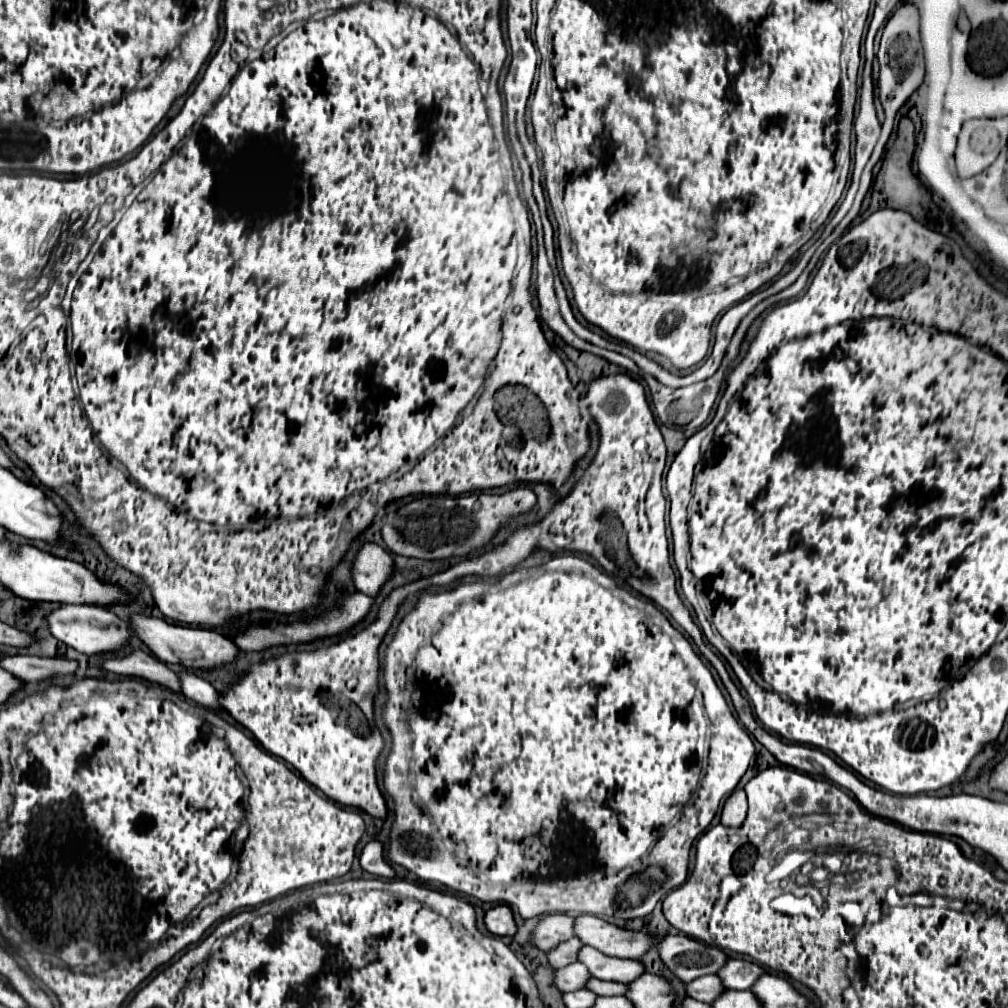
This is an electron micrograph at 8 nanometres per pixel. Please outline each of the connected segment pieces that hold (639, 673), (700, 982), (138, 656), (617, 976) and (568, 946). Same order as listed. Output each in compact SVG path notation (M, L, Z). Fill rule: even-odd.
M572 553L553 557L547 563L537 566L537 568L531 568L531 570L515 570L511 574L505 574L495 584L475 582L475 584L463 584L463 586L455 585L451 589L436 593L435 596L427 592L422 593L415 605L415 610L403 618L393 642L389 644L389 648L385 652L385 686L389 690L389 700L385 704L383 720L392 736L392 749L387 764L383 766L384 788L387 788L387 792L395 800L395 824L393 824L393 830L389 836L389 846L387 846L389 858L393 862L405 866L407 870L415 872L421 880L441 882L441 884L457 890L457 892L475 896L483 902L505 902L509 906L521 908L523 918L535 918L541 914L555 914L555 912L563 914L565 912L565 914L575 917L593 914L593 916L607 916L605 920L609 920L609 918L611 920L633 920L639 916L651 914L655 904L663 896L667 896L669 890L673 890L685 882L687 872L689 872L689 852L691 852L695 838L711 824L713 816L717 814L721 798L729 796L735 790L735 786L739 784L741 776L749 768L749 762L755 754L753 740L749 738L745 728L741 728L739 722L733 718L733 714L731 714L731 710L729 710L729 706L725 702L712 673L703 664L701 658L695 654L692 645L683 638L683 634L679 634L671 626L671 622L667 622L667 618L657 610L653 602L641 598L624 586L617 585L611 576L601 572L601 569L594 566L591 561ZM633 884L635 884L635 894L623 896L623 886L633 886Z
M703 976L703 978L697 978L691 984L687 984L687 994L691 998L703 1000L707 1004L711 1004L711 1000L723 992L725 992L725 986L719 976Z
M133 650L129 656L121 656L121 658L109 658L103 662L103 668L113 674L137 676L161 684L173 692L181 692L181 682L177 678L177 672L173 672L167 664L163 664L161 660L157 660L155 656L143 650Z
M591 946L581 948L579 962L583 962L589 968L589 972L599 980L629 984L629 982L637 980L641 974L645 974L645 964L641 960L613 958L613 956L601 954L599 950L595 950Z
M571 938L571 940L567 940L567 942L563 942L563 946L559 944L555 950L551 950L551 952L547 952L547 958L549 958L549 964L557 970L557 968L561 968L561 966L569 966L569 964L573 964L575 960L577 960L577 950L581 948L581 940L577 940L577 938Z

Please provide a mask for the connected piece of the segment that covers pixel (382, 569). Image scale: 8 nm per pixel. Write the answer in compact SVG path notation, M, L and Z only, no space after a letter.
M365 544L353 564L355 588L367 596L377 596L395 568L393 556L377 544Z

